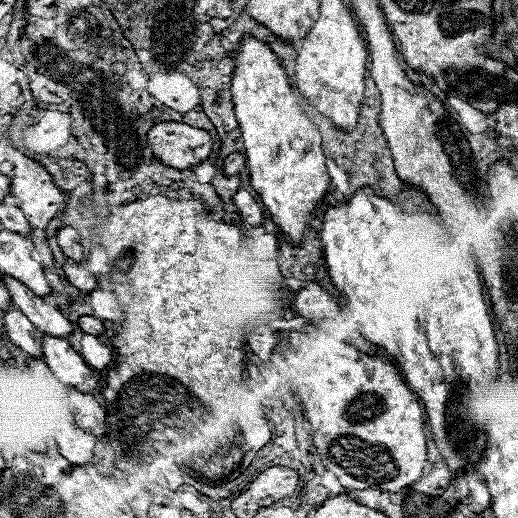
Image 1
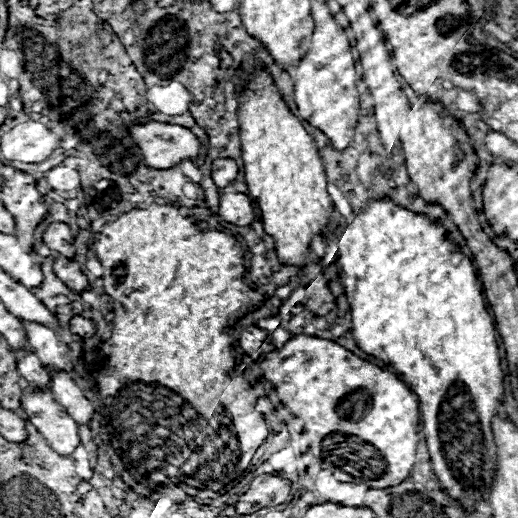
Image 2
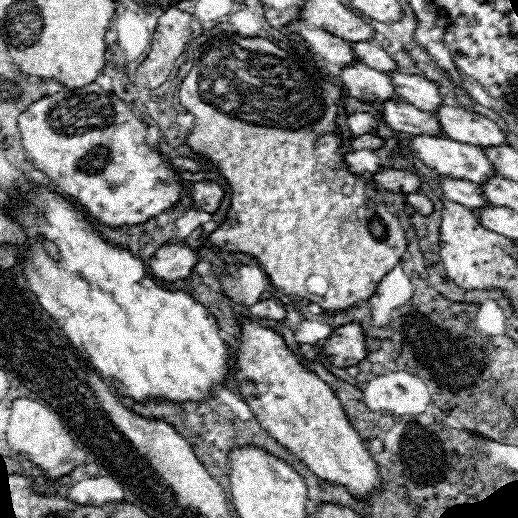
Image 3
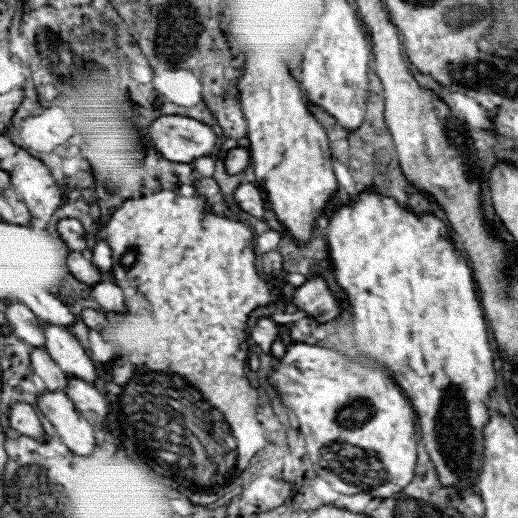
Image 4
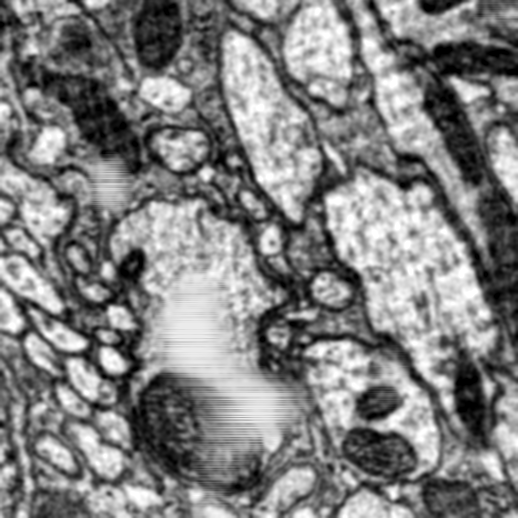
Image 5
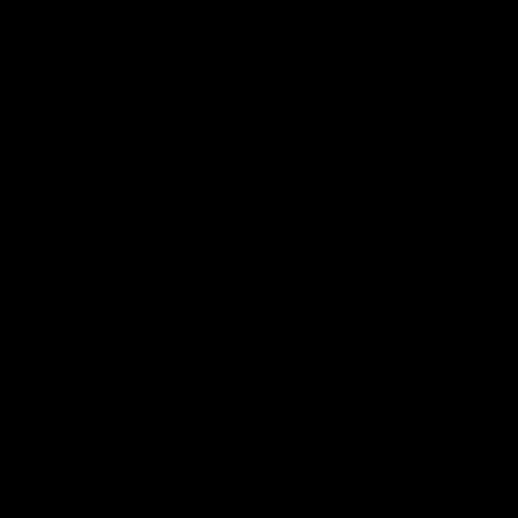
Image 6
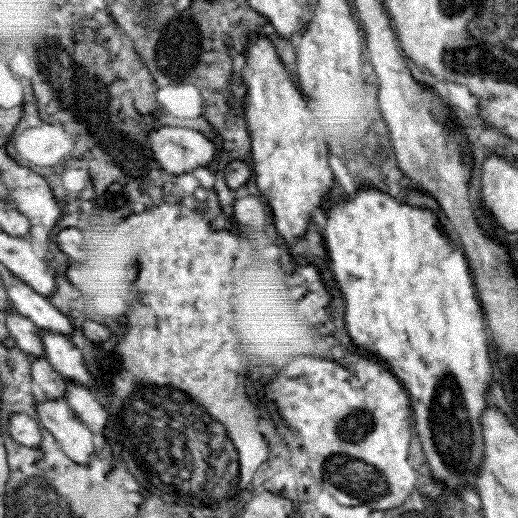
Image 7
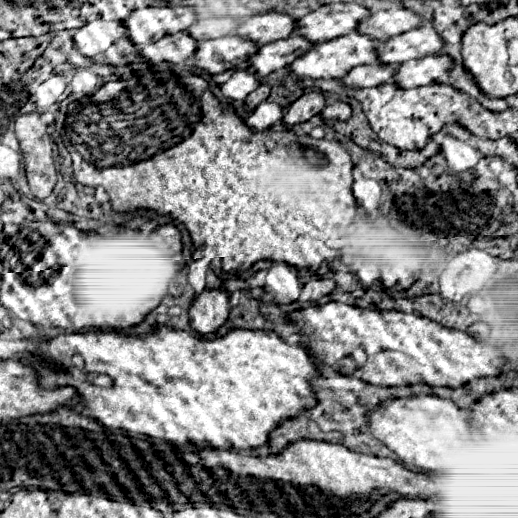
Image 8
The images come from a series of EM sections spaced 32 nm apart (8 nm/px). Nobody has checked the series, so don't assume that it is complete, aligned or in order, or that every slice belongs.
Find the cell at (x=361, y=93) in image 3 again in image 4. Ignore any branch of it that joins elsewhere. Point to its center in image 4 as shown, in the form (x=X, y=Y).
(x=64, y=348)

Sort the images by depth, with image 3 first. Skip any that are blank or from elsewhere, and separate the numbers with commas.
3, 8, 5, 1, 4, 7, 2

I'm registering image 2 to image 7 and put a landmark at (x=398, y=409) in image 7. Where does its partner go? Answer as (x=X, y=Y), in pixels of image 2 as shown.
(x=408, y=413)

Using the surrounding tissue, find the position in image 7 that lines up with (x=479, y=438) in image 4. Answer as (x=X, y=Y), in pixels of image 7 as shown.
(x=475, y=425)

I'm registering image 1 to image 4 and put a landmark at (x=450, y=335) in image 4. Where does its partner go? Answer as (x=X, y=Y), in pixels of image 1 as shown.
(x=456, y=329)

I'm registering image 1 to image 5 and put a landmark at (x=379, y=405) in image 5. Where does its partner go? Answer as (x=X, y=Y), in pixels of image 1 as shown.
(x=369, y=412)

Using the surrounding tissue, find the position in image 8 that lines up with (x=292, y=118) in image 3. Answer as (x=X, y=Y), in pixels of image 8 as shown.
(x=180, y=129)

